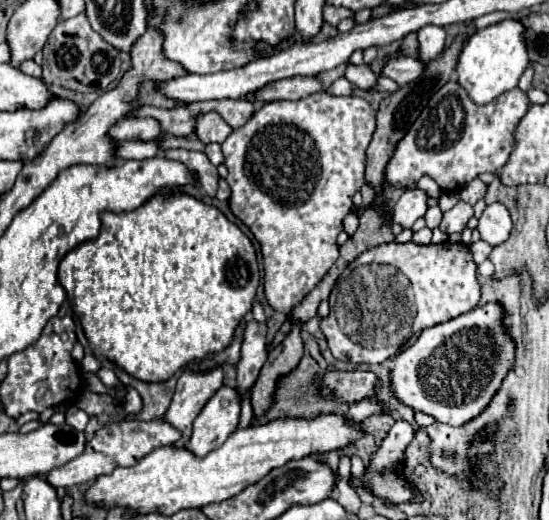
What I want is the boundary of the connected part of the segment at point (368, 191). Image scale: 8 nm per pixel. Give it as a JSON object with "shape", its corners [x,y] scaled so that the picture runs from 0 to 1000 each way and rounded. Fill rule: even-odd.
{"shape":[[[670,350],[656,362],[656,373],[659,373],[659,392],[656,392],[656,400],[648,404],[648,415],[659,415],[659,408],[670,400],[670,392],[681,385],[681,377],[685,377],[685,365],[681,365],[681,358],[674,358]]]}

